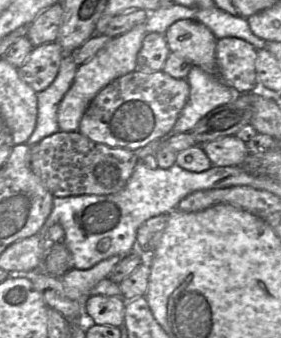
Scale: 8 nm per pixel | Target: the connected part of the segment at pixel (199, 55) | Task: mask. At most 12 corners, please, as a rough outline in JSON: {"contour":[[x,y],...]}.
{"contour":[[179,20],[164,37],[170,52],[218,76],[218,39],[204,24]]}

